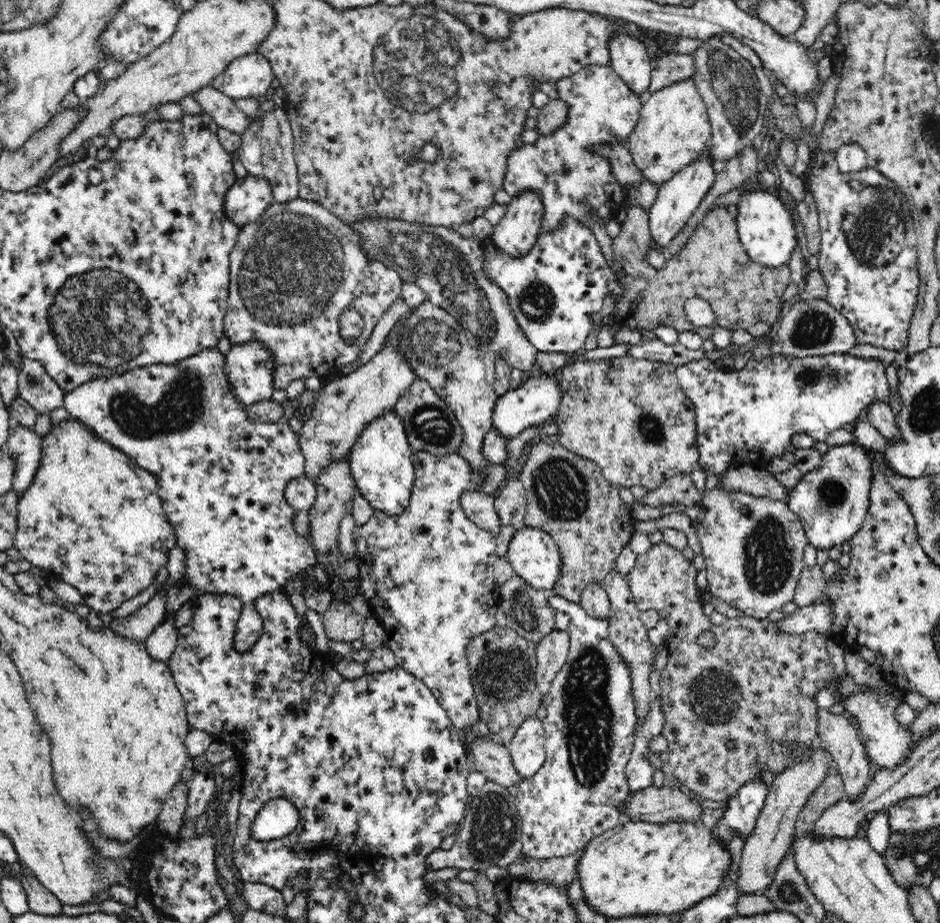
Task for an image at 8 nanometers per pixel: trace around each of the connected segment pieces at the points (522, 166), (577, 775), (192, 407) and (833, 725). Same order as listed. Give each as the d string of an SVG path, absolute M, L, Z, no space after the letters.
M588 66L574 72L568 78L562 78L553 87L558 92L558 98L568 105L568 118L552 134L539 136L532 145L522 145L510 152L503 189L512 198L526 191L542 197L544 214L540 222L539 235L563 227L565 218L568 217L576 219L593 233L590 219L600 217L604 219L606 233L614 238L621 231L620 223L614 221L614 215L619 205L627 199L628 187L615 179L609 160L603 154L595 152L595 148L598 145L626 145L629 134L633 133L638 122L643 100L622 81L614 69L608 66Z
M546 592L546 601L550 607L554 607L556 612L564 612L570 616L570 624L567 628L569 632L570 646L569 653L564 666L560 668L550 685L550 690L544 695L546 699L546 716L541 720L545 730L545 752L546 761L544 765L531 778L524 779L524 782L517 786L515 791L516 802L518 806L518 815L520 817L520 837L522 850L519 858L524 861L532 859L549 859L552 857L565 857L575 855L580 849L583 849L592 838L600 836L603 832L619 825L620 815L617 807L631 794L630 786L627 784L625 776L625 767L632 756L634 742L636 742L636 709L634 709L634 697L632 697L632 679L630 679L630 671L626 667L626 663L622 661L622 657L618 655L618 651L614 649L614 645L608 639L607 629L609 627L608 618L592 618L582 609L579 603L570 602L562 596Z
M214 347L204 349L193 357L177 362L175 365L152 365L140 368L132 368L130 371L111 375L107 379L99 378L91 380L82 386L78 386L74 392L65 395L63 406L74 419L80 421L94 437L110 443L118 450L132 458L136 464L144 470L153 473L158 481L158 494L162 499L168 522L176 531L178 537L177 546L187 551L186 557L186 584L192 584L200 588L200 594L213 592L214 594L231 594L237 596L243 603L242 612L236 626L234 642L232 647L240 654L247 653L262 636L264 627L263 618L254 608L254 600L262 594L282 590L283 586L292 578L296 577L302 570L317 564L314 550L308 545L306 538L299 538L298 532L294 530L292 518L294 518L294 507L288 505L284 498L284 488L290 479L304 475L304 455L299 445L299 436L290 428L289 423L276 421L268 423L262 419L251 419L248 414L248 407L241 404L233 394L230 383L224 373L224 355Z
M829 708L818 711L818 737L819 743L832 755L835 766L843 779L845 787L845 800L858 802L858 797L866 791L871 782L870 772L874 768L867 758L867 753L860 737L860 732L852 718L846 713L834 714Z

